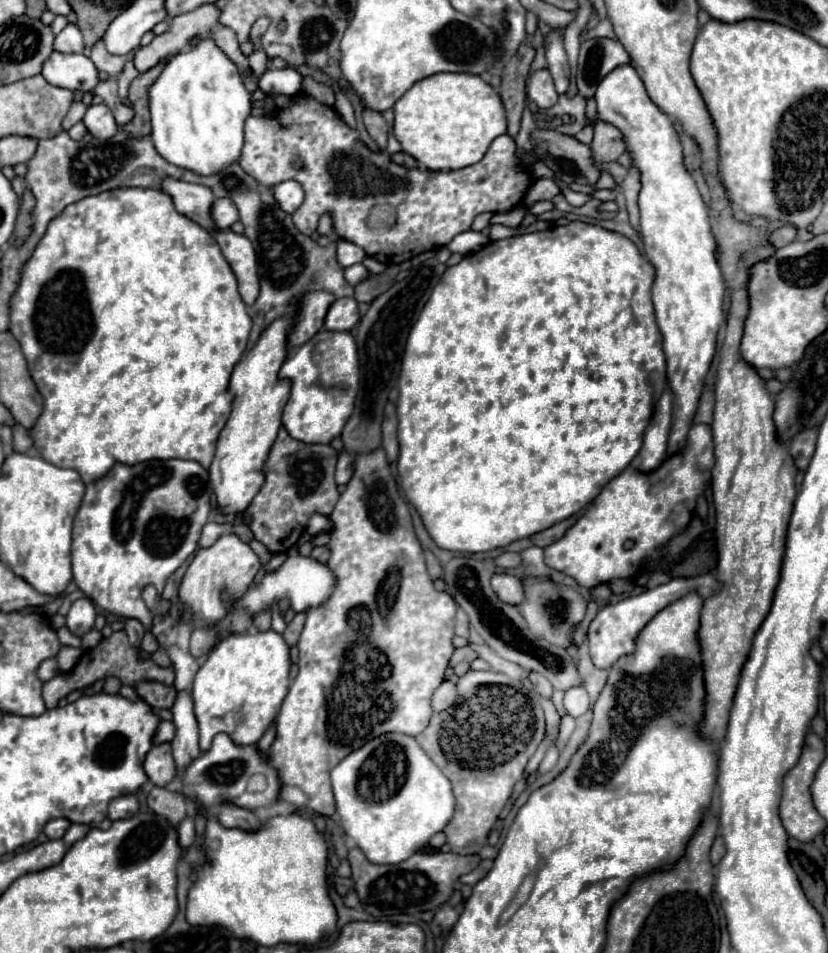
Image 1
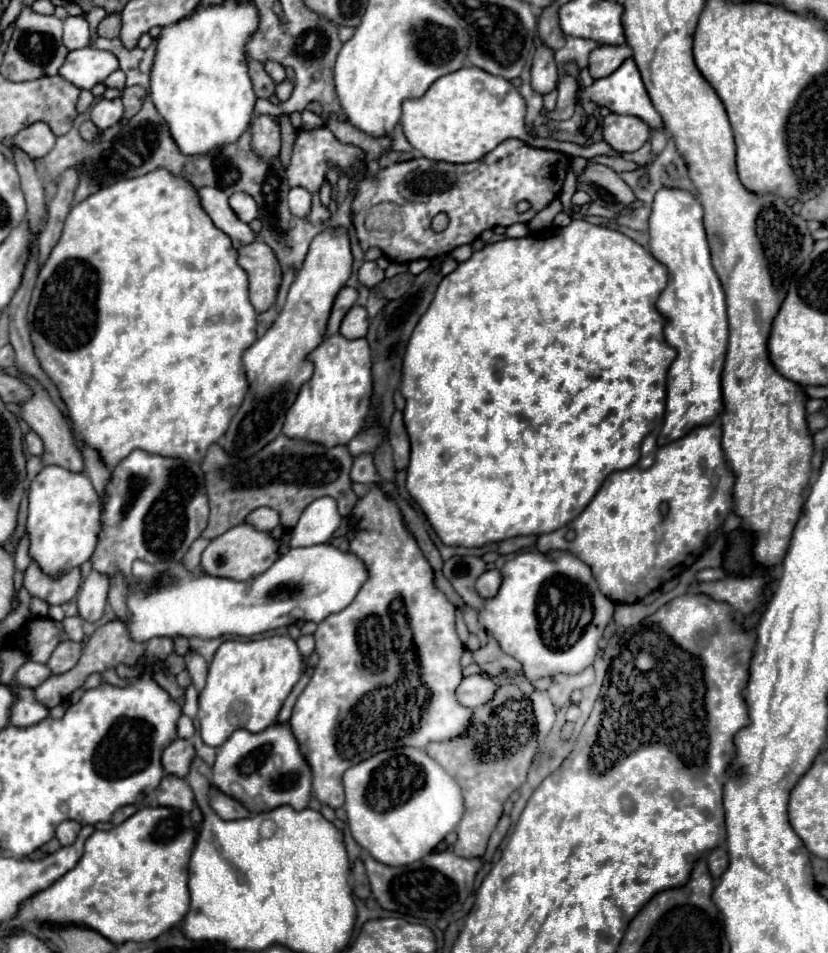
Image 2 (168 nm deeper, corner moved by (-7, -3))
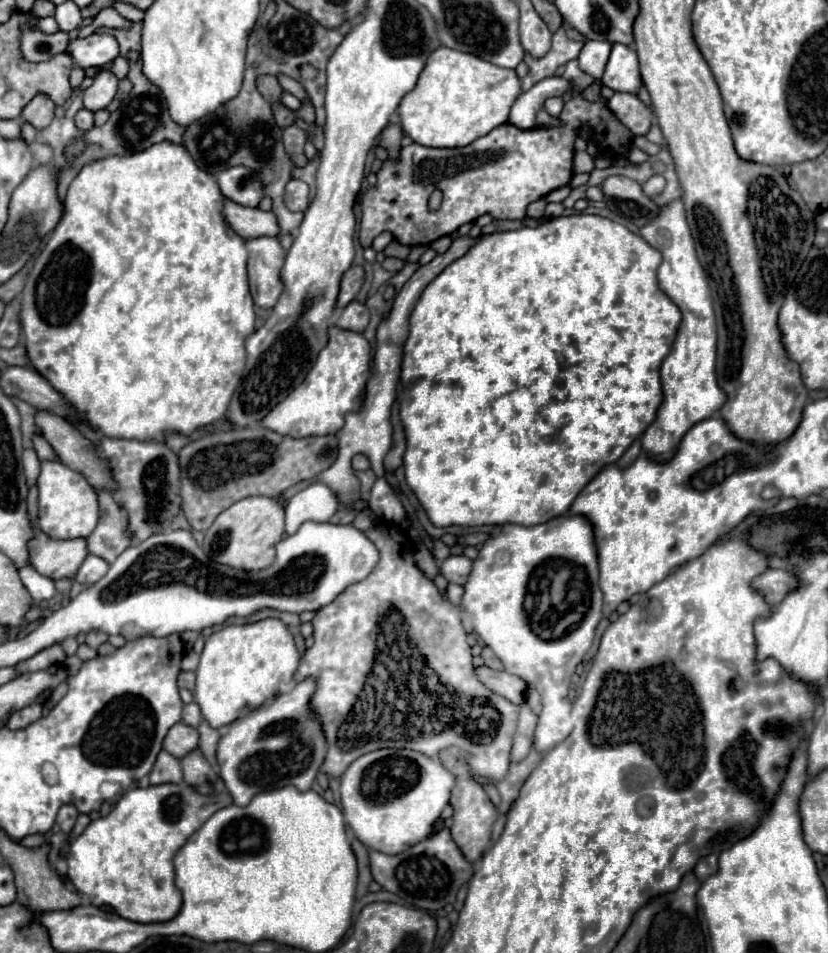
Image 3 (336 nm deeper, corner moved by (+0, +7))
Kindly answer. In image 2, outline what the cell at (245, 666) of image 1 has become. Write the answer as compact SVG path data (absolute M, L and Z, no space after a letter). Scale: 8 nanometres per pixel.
M270 636L260 640L228 640L222 642L214 654L214 660L208 668L208 680L204 690L198 696L198 710L200 710L200 734L208 746L222 746L224 740L234 730L248 730L248 732L262 732L276 722L276 716L292 692L294 684L302 676L302 654L296 648L296 642L290 636Z

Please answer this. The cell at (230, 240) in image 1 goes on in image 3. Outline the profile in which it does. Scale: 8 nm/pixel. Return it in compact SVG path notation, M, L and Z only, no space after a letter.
M277 238L247 240L247 248L251 252L247 270L253 300L257 306L271 310L277 304L283 290L279 270L283 266L285 250L281 248Z

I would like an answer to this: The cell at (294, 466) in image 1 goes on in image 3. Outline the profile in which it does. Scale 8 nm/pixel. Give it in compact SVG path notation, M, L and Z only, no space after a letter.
M263 426L215 432L187 444L181 452L181 498L183 512L193 530L205 532L213 520L247 496L279 496L301 480L311 480L327 470L337 458L337 438L281 436Z

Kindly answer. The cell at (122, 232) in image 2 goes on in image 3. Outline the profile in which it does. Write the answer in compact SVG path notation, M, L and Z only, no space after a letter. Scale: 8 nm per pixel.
M159 142L137 154L89 162L67 190L65 214L37 256L21 292L21 328L31 364L85 416L89 424L95 428L99 426L109 438L161 440L161 432L191 434L205 424L221 420L227 412L233 390L241 380L241 370L245 368L245 338L255 330L255 306L247 280L249 254L245 250L245 240L223 220L223 204L225 196L221 194L217 180L195 164L185 146L177 146L175 142Z

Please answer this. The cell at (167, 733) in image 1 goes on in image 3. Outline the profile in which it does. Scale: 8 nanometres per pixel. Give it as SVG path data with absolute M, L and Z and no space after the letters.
M195 702L183 706L183 722L185 722L185 724L189 724L189 726L199 726L201 720L203 720L203 718L201 718L201 708L199 708Z

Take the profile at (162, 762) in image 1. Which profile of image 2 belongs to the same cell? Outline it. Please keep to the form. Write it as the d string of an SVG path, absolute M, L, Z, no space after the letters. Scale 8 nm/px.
M174 740L164 752L162 752L162 768L166 776L178 776L184 778L190 770L190 762L194 758L194 746L190 740Z

